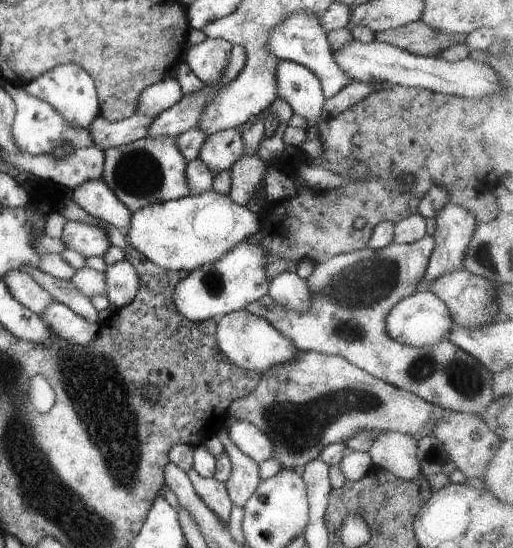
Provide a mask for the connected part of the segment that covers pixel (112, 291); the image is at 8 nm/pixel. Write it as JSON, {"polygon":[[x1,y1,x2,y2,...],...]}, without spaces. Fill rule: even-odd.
{"polygon":[[126,260,106,267,104,270,105,295,108,298,111,310,117,311,130,303,138,289,138,277,134,267]]}

